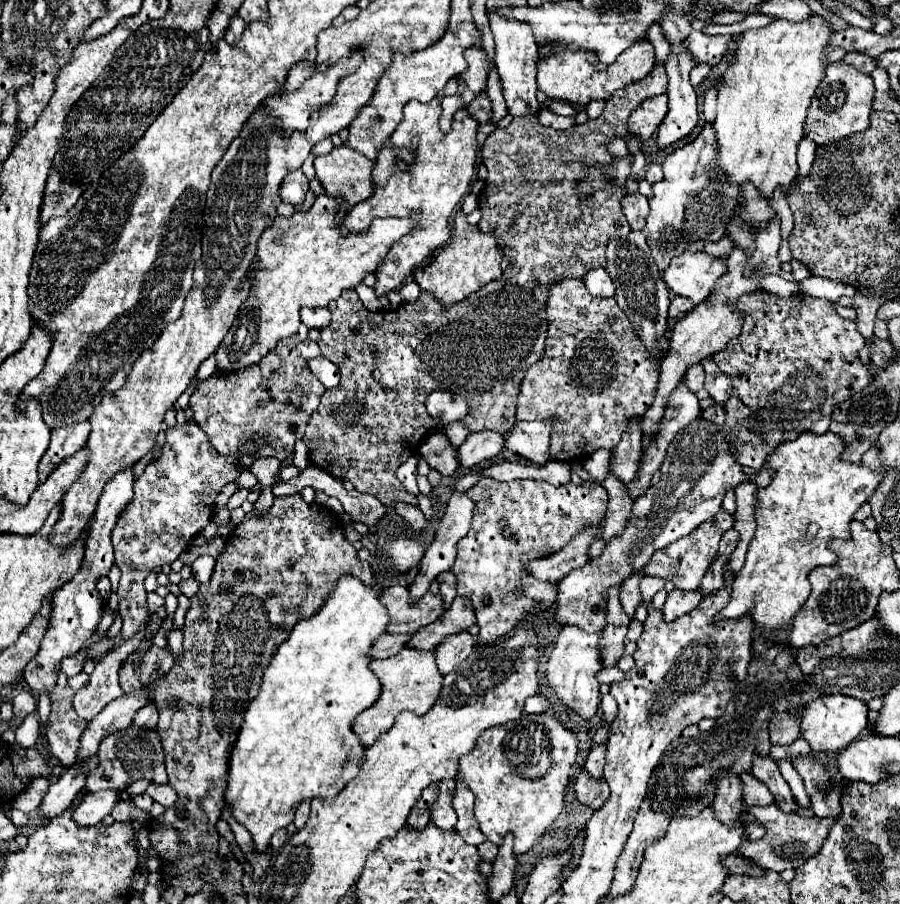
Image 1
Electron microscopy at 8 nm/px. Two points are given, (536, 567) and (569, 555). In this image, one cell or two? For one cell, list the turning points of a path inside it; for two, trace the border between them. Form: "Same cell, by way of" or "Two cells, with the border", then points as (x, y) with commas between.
Same cell, by way of (553, 563)

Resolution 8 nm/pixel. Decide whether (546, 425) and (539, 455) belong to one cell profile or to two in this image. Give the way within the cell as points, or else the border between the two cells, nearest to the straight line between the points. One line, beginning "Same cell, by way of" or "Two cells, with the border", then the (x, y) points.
Same cell, by way of (539, 440)

